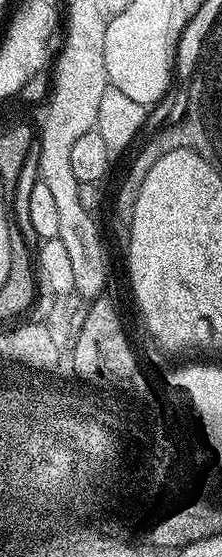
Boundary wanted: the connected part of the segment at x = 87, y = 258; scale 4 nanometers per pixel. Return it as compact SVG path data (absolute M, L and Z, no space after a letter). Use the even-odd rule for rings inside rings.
M43 114L42 131L38 133L36 160L38 159L39 178L46 183L53 200L55 200L58 214L58 239L65 244L70 264L73 266L75 296L86 296L89 299L99 298L105 291L104 284L108 281L108 263L100 231L96 223L97 218L83 210L79 202L78 187L80 181L71 169L71 149L75 140L81 135L90 133L96 126L95 117L50 117Z

